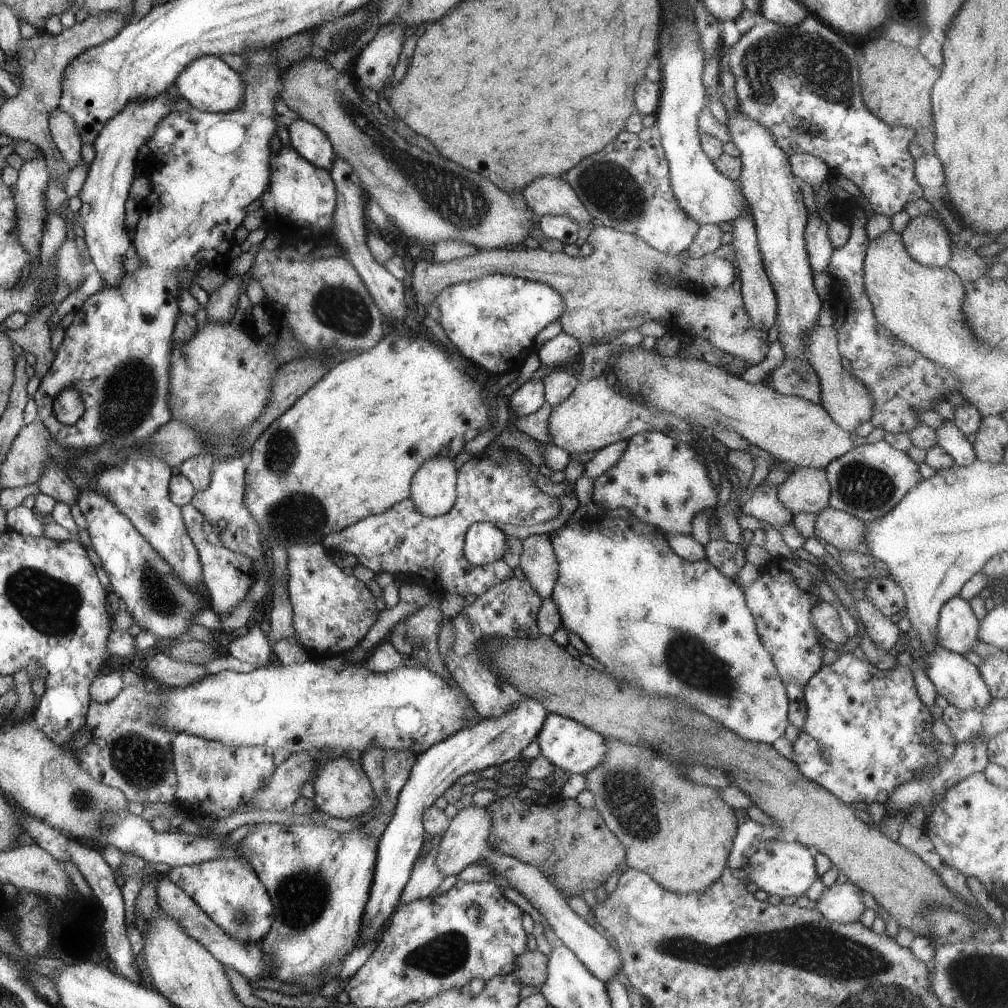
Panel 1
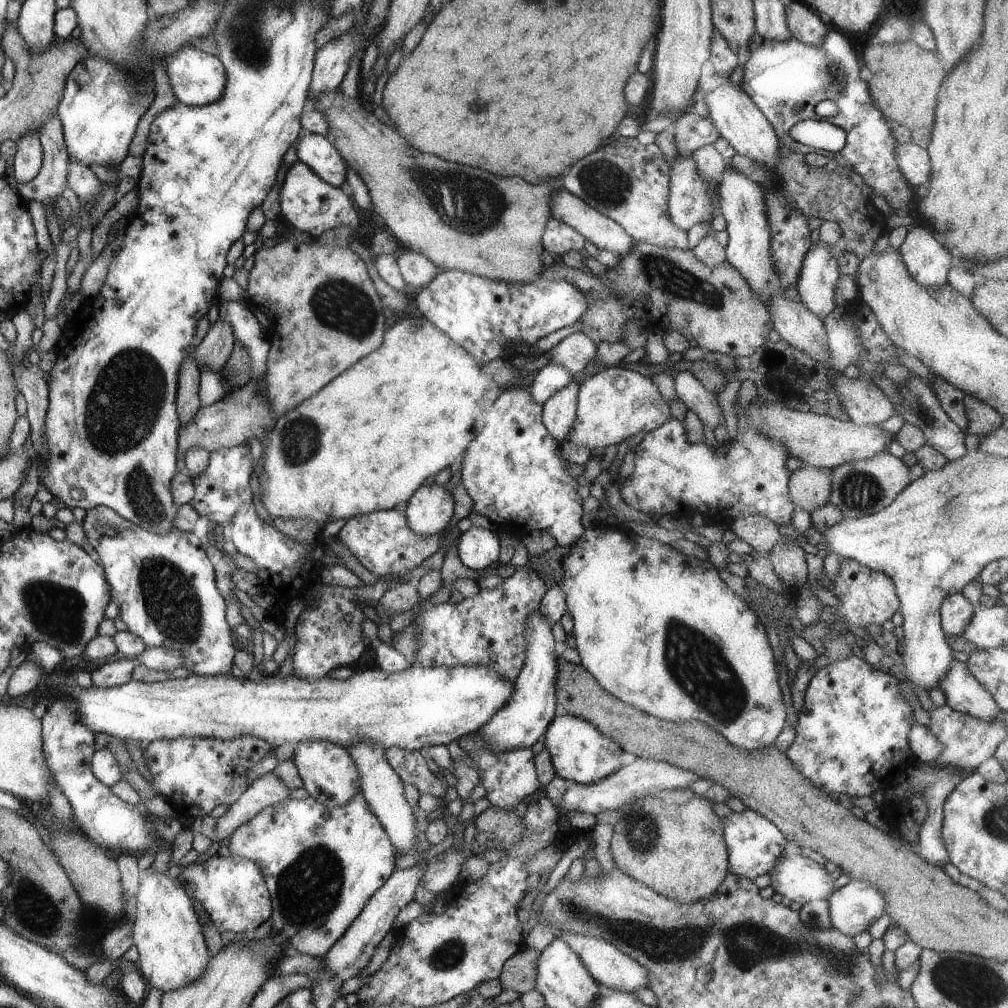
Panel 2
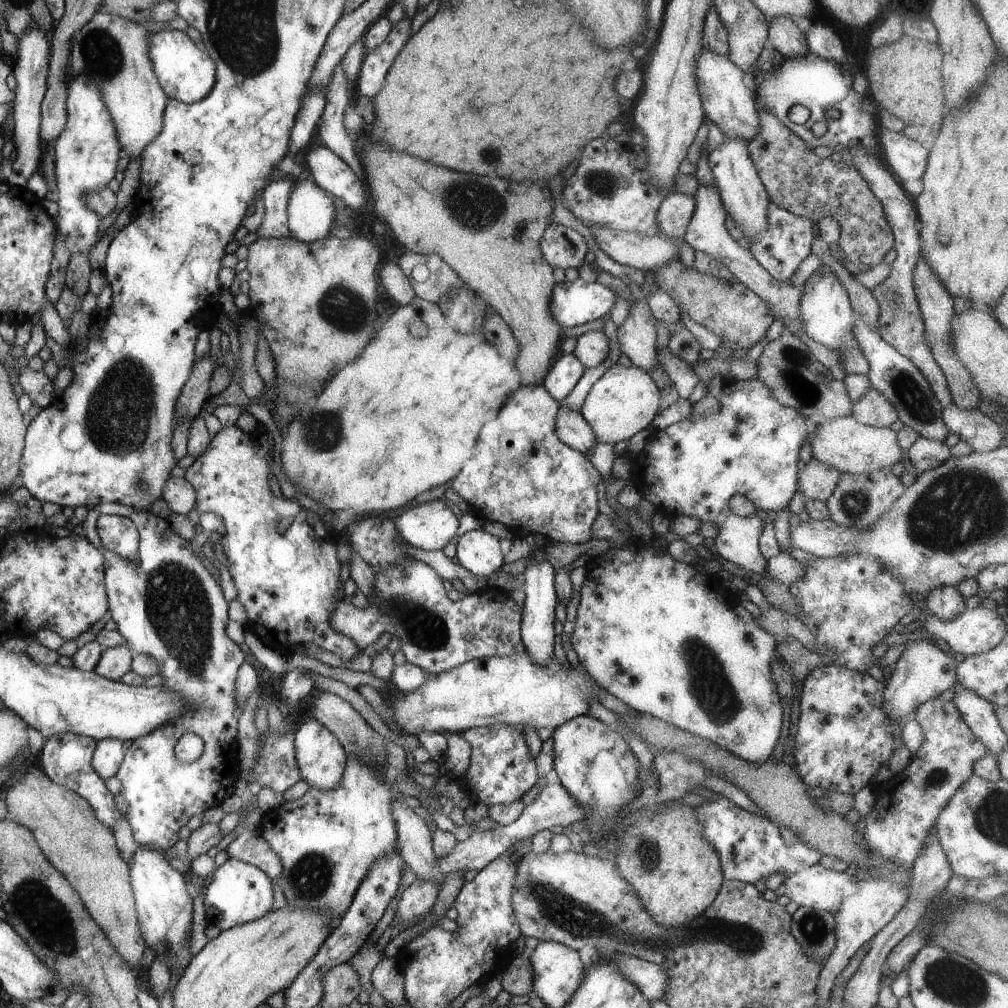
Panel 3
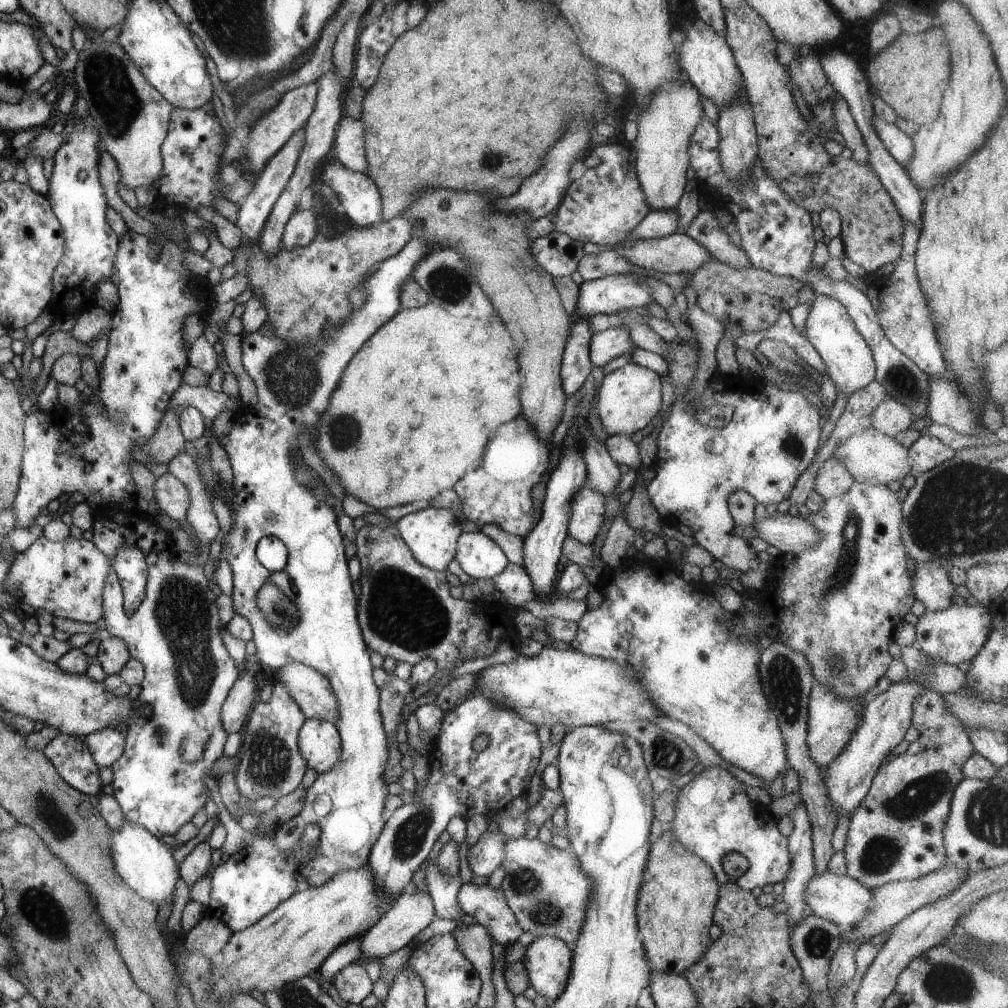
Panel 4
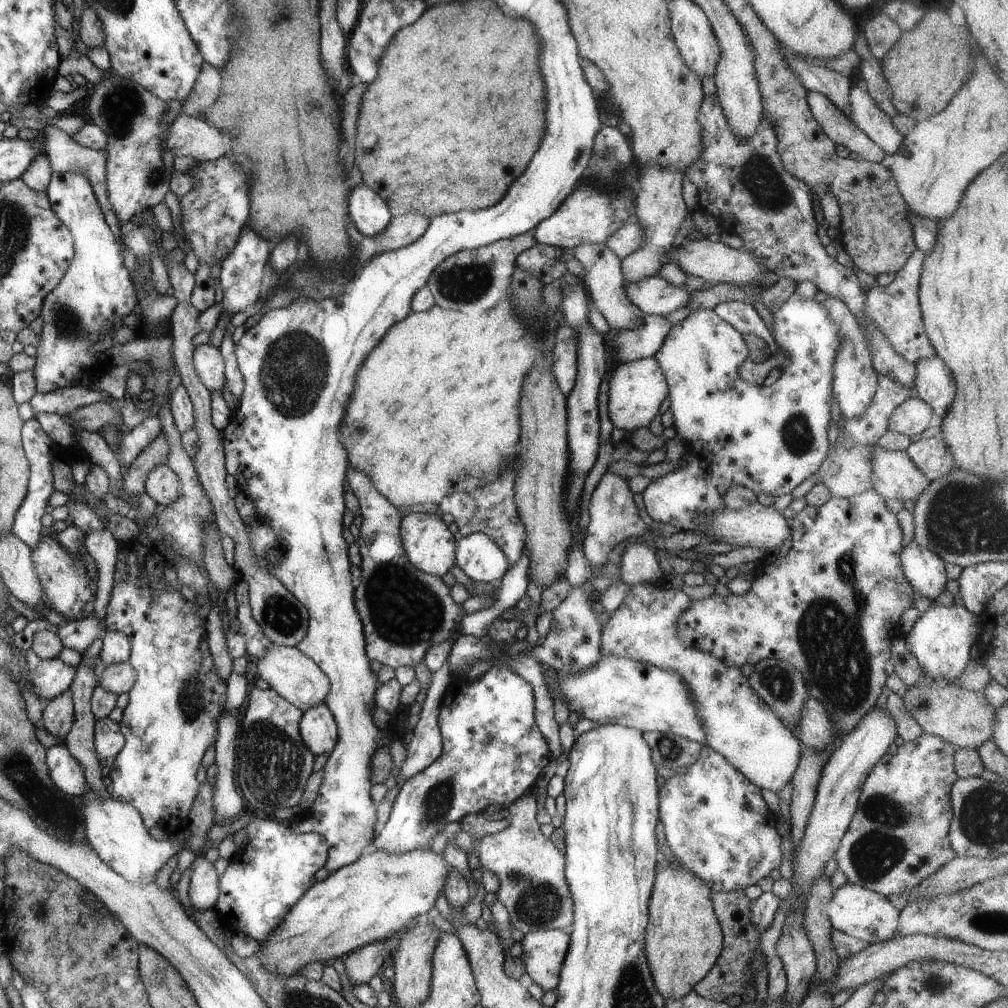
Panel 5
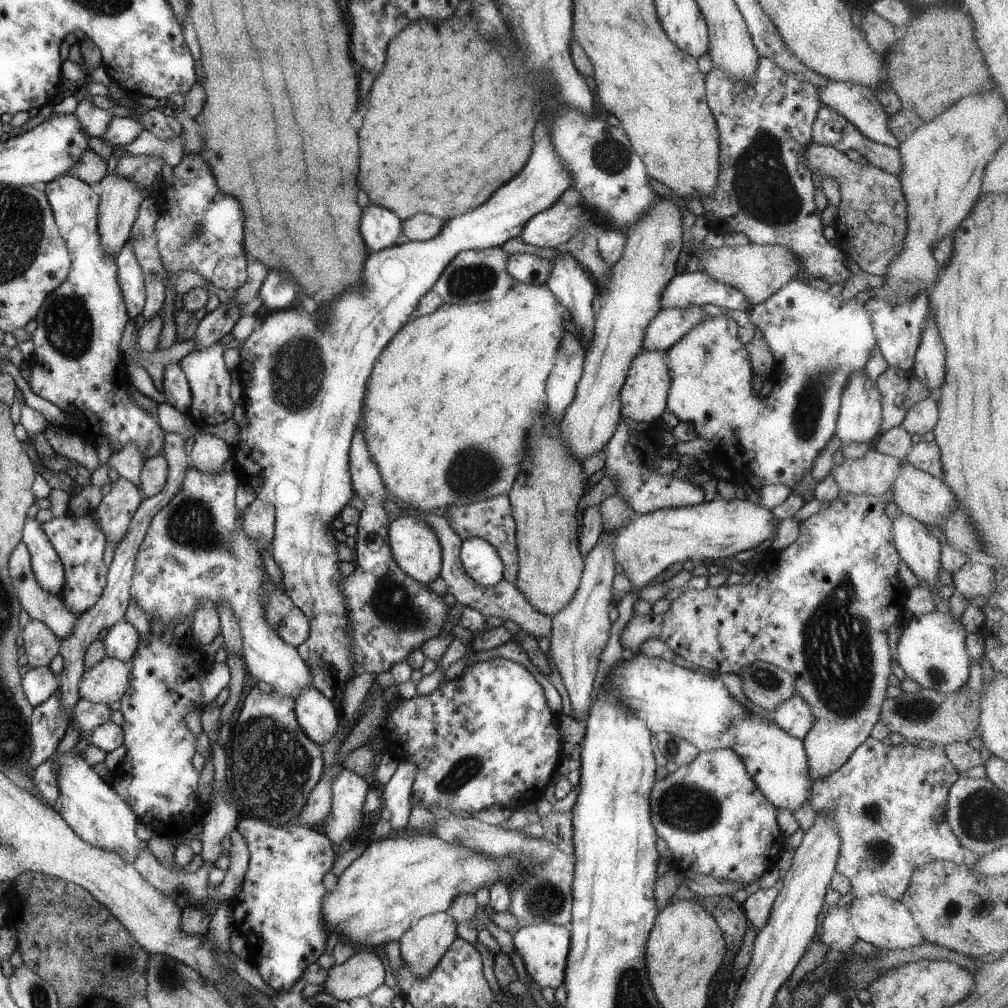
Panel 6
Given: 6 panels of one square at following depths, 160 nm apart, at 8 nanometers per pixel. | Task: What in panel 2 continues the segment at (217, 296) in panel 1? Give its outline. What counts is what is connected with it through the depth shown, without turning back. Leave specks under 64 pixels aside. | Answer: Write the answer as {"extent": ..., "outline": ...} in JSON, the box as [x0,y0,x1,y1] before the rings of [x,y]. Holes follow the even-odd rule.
{"extent":[195,318,235,373],"outline":[[[218,318],[209,326],[208,333],[197,346],[195,358],[200,367],[208,367],[214,373],[224,370],[235,348],[235,336],[232,326]]]}

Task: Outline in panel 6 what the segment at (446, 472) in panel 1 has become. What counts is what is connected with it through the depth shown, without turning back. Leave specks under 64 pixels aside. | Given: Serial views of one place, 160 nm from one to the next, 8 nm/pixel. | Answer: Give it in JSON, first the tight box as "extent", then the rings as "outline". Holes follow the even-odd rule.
{"extent":[388,515,443,585],"outline":[[[405,515],[391,520],[388,530],[389,545],[397,565],[410,578],[429,585],[441,576],[443,554],[440,541],[434,529],[423,516]]]}

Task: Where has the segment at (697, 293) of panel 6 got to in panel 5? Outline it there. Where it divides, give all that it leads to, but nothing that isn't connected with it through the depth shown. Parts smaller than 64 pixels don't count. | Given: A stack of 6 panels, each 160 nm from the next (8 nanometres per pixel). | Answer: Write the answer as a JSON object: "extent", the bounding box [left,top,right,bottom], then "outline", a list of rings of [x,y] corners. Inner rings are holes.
{"extent":[626,275,692,316],"outline":[[[659,275],[640,282],[627,282],[626,294],[644,315],[666,316],[684,306],[689,306],[692,294],[685,286],[675,286]]]}

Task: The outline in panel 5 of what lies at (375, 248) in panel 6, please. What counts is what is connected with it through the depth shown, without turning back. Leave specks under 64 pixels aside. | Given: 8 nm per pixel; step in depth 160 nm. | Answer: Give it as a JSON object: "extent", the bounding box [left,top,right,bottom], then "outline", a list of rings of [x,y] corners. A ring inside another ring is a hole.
{"extent":[348,184,393,238],"outline":[[[364,184],[356,186],[350,192],[348,212],[358,232],[370,238],[380,236],[393,218],[388,204],[372,188]]]}

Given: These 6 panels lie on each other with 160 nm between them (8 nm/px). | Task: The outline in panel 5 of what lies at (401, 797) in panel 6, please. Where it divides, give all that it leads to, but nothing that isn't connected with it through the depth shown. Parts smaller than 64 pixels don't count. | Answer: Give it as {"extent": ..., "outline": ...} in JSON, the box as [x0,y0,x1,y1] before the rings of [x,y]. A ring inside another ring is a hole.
{"extent":[400,662,452,780],"outline":[[[444,662],[436,672],[431,673],[430,687],[427,689],[427,694],[422,704],[420,720],[418,720],[418,724],[414,726],[410,744],[405,746],[407,751],[406,759],[402,768],[400,768],[400,774],[405,780],[412,778],[412,776],[416,776],[416,774],[424,770],[425,767],[430,766],[430,764],[433,764],[442,755],[443,743],[437,715],[439,714],[441,703],[444,700],[445,692],[452,677],[452,668],[448,666],[448,662]]]}

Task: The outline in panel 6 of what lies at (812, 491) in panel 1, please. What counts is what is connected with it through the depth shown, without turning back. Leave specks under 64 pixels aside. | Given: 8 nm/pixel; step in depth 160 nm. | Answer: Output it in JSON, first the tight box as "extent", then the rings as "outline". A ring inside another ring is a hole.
{"extent":[830,447,902,495],"outline":[[[871,447],[862,458],[834,464],[830,474],[841,494],[881,495],[891,490],[902,463]]]}

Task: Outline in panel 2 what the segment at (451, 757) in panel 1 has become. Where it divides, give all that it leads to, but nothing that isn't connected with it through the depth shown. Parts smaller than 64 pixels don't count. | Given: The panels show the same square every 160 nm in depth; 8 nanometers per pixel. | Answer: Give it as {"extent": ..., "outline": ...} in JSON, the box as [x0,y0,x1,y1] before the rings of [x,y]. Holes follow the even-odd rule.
{"extent":[475,608,560,750],"outline":[[[536,608],[526,622],[524,642],[526,642],[526,658],[524,667],[514,684],[514,698],[494,714],[488,724],[482,726],[475,734],[486,748],[494,750],[513,750],[532,747],[548,729],[555,717],[558,716],[558,703],[556,701],[556,674],[558,674],[558,659],[560,647],[552,634],[552,626],[548,620],[540,614],[540,608]]]}

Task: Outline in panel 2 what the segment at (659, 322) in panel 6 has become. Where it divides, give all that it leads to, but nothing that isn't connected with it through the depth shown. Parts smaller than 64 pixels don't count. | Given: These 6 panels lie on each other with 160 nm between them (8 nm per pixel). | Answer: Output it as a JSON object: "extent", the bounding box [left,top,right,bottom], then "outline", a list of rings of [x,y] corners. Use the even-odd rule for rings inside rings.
{"extent":[548,333,596,376],"outline":[[[583,333],[570,334],[548,352],[549,364],[564,366],[573,376],[596,361],[596,342]]]}

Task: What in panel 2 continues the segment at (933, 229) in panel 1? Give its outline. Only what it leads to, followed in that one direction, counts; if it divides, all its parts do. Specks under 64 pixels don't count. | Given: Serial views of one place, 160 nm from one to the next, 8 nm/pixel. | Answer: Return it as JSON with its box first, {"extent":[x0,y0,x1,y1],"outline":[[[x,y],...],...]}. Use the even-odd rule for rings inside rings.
{"extent":[899,226,954,287],"outline":[[[911,226],[899,254],[911,278],[921,286],[940,287],[954,267],[953,257],[926,226]]]}

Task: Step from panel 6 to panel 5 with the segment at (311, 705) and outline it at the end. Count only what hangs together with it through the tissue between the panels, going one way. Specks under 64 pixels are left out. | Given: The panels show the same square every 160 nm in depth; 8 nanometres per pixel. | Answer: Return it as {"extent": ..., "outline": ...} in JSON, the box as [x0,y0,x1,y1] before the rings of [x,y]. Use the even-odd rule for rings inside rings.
{"extent":[299,702,337,757],"outline":[[[324,702],[306,710],[300,718],[299,732],[303,742],[316,757],[332,753],[337,744],[337,725]]]}

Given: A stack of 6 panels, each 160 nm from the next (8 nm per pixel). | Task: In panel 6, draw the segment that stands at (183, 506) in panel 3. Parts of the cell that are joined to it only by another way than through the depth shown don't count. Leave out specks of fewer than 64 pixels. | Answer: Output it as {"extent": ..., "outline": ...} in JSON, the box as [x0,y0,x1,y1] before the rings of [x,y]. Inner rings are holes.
{"extent":[139,450,170,497],"outline":[[[164,450],[157,455],[151,456],[145,460],[141,470],[139,490],[144,497],[153,497],[162,492],[167,483],[167,476],[170,472],[170,466],[167,461]]]}

